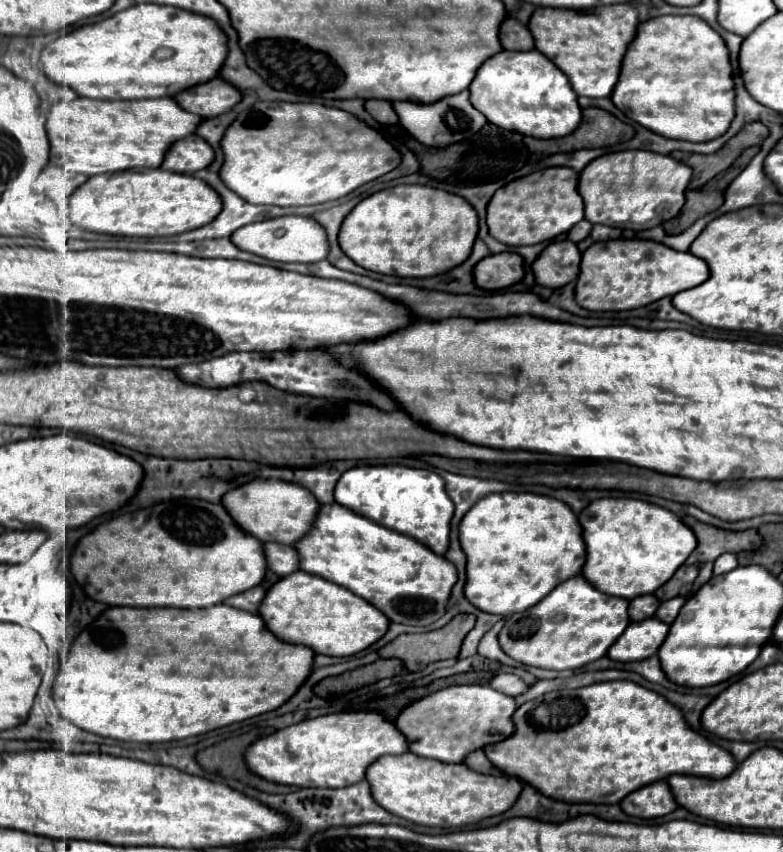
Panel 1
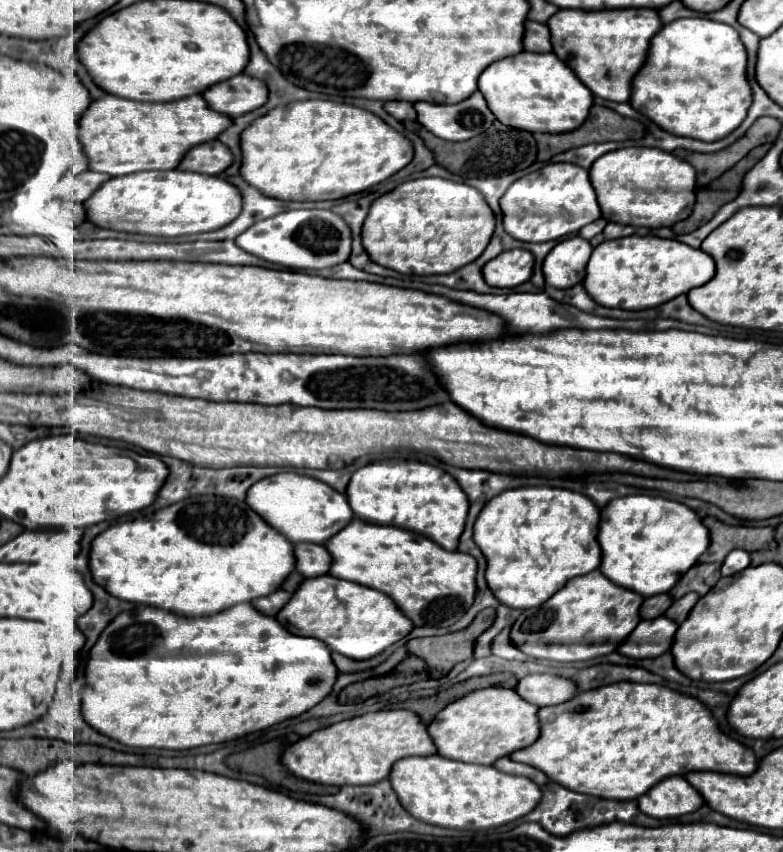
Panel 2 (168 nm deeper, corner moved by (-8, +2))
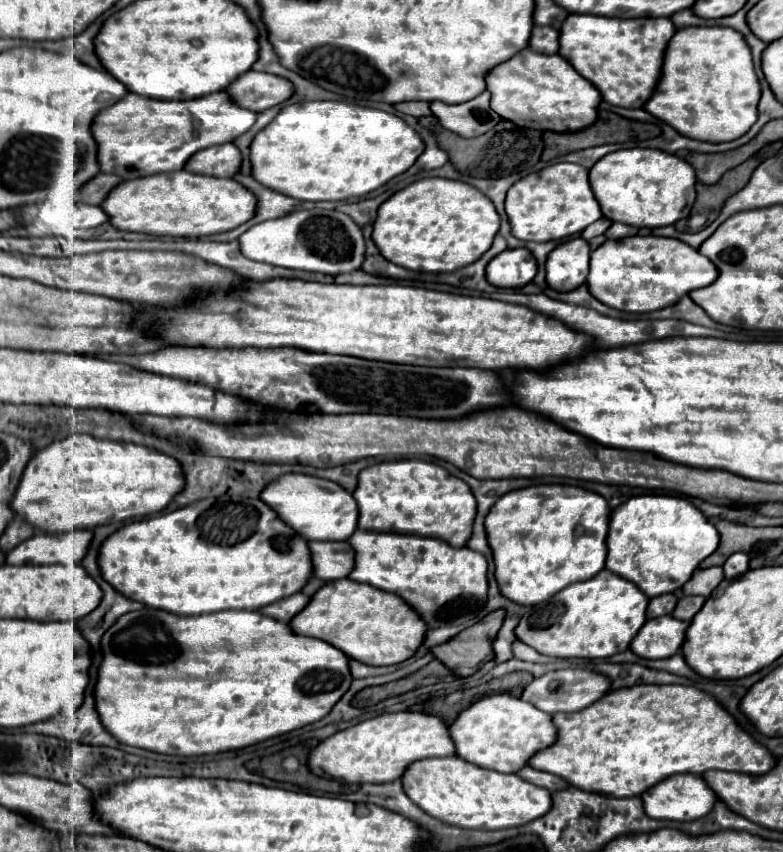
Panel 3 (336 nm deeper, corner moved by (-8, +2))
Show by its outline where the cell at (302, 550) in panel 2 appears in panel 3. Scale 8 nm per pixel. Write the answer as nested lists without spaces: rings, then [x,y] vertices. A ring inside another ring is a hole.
[[[311,541],[309,551],[313,561],[313,575],[319,579],[343,579],[353,569],[353,549],[345,541]]]

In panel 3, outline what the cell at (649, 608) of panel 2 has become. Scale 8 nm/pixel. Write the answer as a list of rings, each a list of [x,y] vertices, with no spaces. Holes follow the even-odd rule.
[[[673,593],[653,597],[653,599],[649,599],[649,611],[647,611],[647,619],[661,617],[661,615],[671,615],[675,605],[677,605],[677,597],[675,597]]]

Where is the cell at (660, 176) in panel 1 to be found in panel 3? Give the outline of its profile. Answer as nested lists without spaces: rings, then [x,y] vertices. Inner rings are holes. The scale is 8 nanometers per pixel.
[[[619,149],[615,153],[605,155],[603,159],[599,159],[593,169],[591,169],[591,187],[593,193],[601,205],[601,211],[607,219],[611,221],[619,221],[625,225],[633,225],[633,227],[663,227],[663,225],[673,225],[675,221],[683,219],[689,215],[689,209],[685,209],[689,205],[689,195],[695,189],[695,171],[689,163],[685,163],[683,159],[659,151],[659,149]]]

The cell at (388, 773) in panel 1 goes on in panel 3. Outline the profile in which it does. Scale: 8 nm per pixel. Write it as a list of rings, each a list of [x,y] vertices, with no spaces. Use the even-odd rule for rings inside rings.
[[[457,755],[415,761],[405,769],[401,783],[409,799],[413,799],[413,803],[417,803],[417,807],[427,815],[463,829],[519,827],[551,809],[551,795],[543,787],[537,787],[517,775],[477,767]]]

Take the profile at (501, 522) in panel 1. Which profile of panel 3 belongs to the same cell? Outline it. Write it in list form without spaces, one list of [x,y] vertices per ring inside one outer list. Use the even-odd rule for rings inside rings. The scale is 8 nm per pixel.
[[[531,485],[497,499],[493,511],[485,517],[485,531],[493,551],[495,579],[501,595],[519,605],[537,605],[567,585],[597,575],[605,567],[609,513],[609,505],[601,495],[573,485]]]

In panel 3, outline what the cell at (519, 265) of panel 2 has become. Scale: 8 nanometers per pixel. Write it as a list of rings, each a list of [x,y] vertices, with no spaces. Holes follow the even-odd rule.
[[[505,249],[487,265],[487,281],[495,287],[523,287],[535,273],[537,261],[527,249]]]

